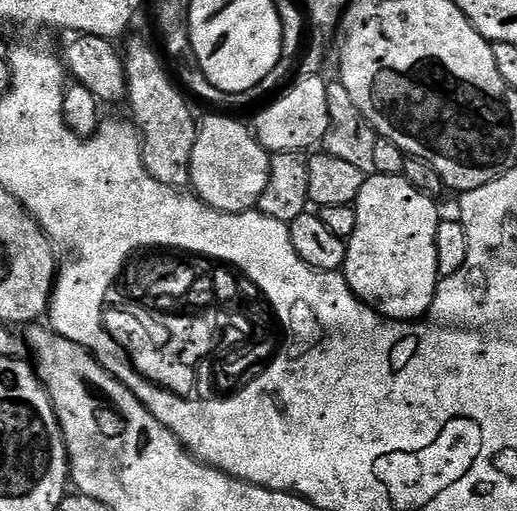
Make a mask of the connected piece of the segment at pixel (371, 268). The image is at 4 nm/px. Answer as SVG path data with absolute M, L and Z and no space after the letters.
M373 174L366 178L358 194L358 202L353 204L356 233L352 233L346 245L344 274L354 296L387 319L417 321L432 305L440 282L436 265L436 229L440 214L434 203L437 202L431 196L420 193L420 189L416 189L401 175L388 177Z

